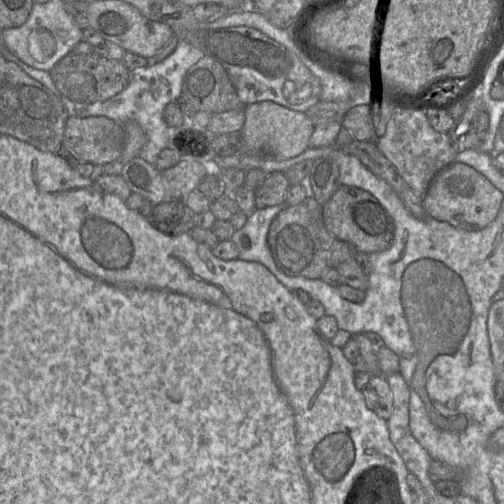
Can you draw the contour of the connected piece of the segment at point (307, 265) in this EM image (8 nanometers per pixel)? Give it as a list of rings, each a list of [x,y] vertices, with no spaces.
[[[312,197],[300,204],[285,206],[272,220],[267,235],[267,244],[277,268],[287,276],[320,279],[323,271],[329,267],[329,256],[336,239],[326,230],[323,221],[322,206]]]

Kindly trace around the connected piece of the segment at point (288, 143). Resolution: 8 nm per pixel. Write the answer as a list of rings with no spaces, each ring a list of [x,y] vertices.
[[[270,101],[245,105],[243,111],[244,125],[239,133],[242,152],[263,154],[283,161],[302,154],[309,147],[314,125],[306,113],[289,110]]]

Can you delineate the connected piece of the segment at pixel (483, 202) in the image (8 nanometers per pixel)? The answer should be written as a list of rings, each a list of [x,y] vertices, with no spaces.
[[[453,162],[431,181],[423,196],[427,216],[447,222],[462,230],[480,230],[497,217],[503,202],[503,193],[473,167]]]

